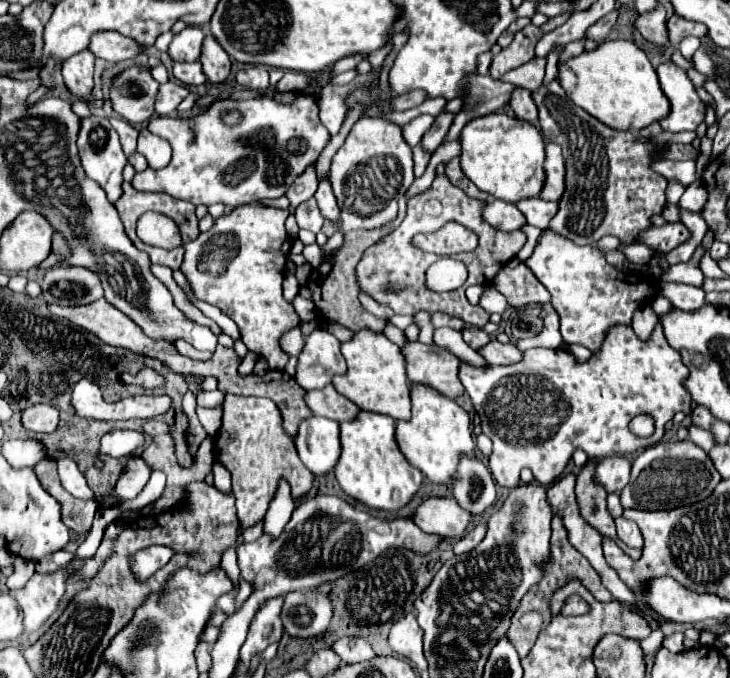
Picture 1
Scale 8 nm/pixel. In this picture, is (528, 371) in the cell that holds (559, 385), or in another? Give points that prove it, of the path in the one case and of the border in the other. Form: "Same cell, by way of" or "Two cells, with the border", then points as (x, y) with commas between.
Same cell, by way of (555, 379)

